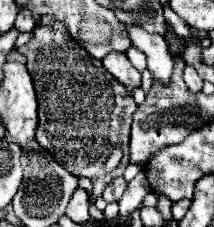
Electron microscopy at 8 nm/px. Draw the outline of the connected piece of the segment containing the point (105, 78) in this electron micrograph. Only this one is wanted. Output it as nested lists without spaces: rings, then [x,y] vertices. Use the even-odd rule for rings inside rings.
[[[64,24],[36,26],[34,38],[18,50],[28,60],[26,68],[32,76],[40,106],[36,140],[70,174],[92,180],[92,190],[88,194],[90,204],[94,204],[112,178],[120,176],[128,166],[128,140],[136,102],[130,94],[126,94],[124,86],[104,70],[100,60],[94,60],[86,50],[82,50],[78,42],[66,36],[68,34]],[[114,144],[122,144],[124,158],[118,170],[106,174],[104,162]]]

